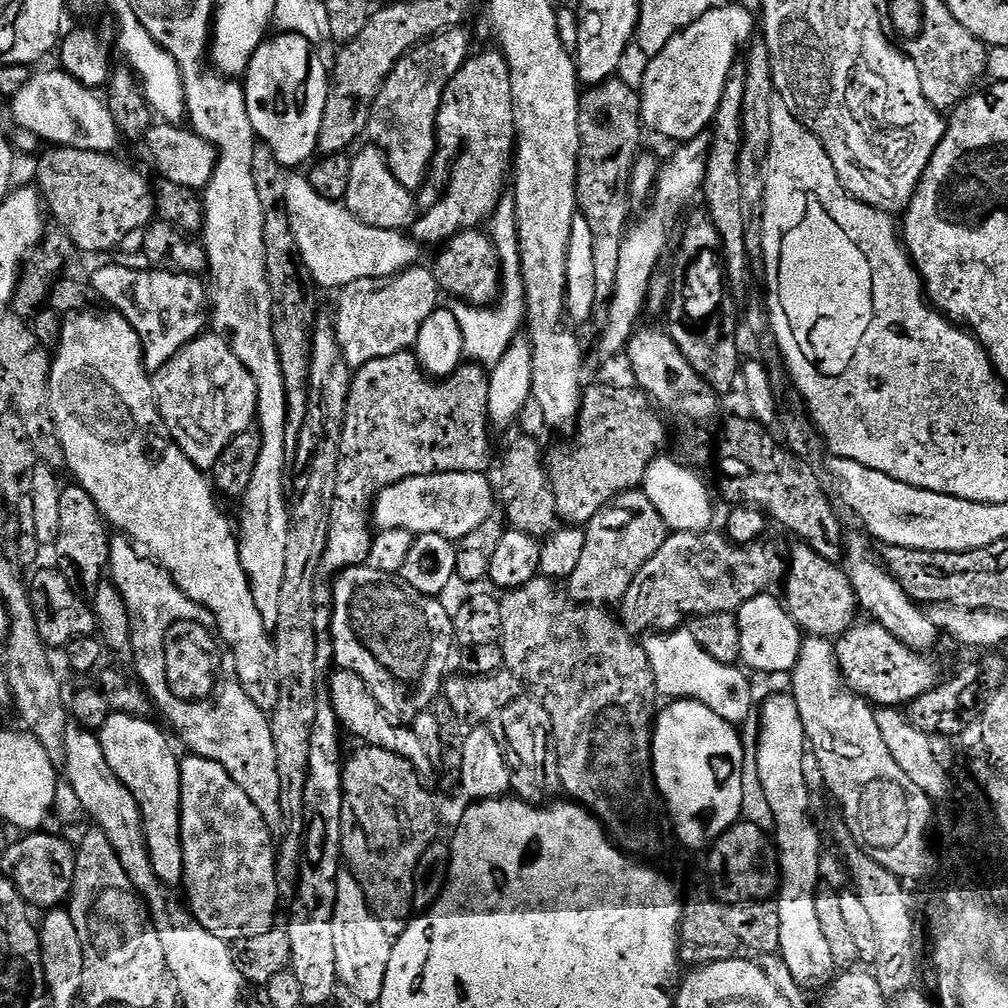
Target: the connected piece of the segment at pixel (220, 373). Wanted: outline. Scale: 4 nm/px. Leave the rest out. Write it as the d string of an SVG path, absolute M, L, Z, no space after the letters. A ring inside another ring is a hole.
M208 335L197 336L193 343L187 344L178 355L170 358L170 362L155 369L151 377L156 406L160 409L160 419L164 421L168 435L201 470L212 470L224 447L238 434L249 431L256 418L256 387L252 376L242 366L242 362L238 362L225 337Z

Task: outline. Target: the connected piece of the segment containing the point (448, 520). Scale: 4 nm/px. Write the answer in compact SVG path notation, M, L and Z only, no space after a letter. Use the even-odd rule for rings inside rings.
M435 472L433 476L415 476L408 481L403 480L386 490L382 490L374 501L370 512L370 520L380 530L410 530L419 535L440 535L453 542L459 542L464 536L470 535L478 526L487 520L494 509L494 493L491 479L484 472ZM408 488L420 491L420 500L412 496L408 500Z

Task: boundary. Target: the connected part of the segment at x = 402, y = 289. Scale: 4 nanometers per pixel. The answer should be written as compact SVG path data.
M431 267L406 268L394 276L368 277L339 289L334 319L337 344L352 370L366 362L411 349L422 322L438 307L438 287Z

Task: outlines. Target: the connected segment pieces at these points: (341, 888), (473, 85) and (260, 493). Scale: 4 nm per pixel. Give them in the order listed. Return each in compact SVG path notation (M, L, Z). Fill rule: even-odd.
M347 870L341 871L336 879L332 924L339 983L348 987L354 999L372 1006L379 1005L394 940L379 918L373 916L366 902L366 894L362 894L362 886L358 886L356 879Z
M476 55L469 57L463 67L452 76L450 82L444 87L442 102L439 103L438 114L436 115L435 143L437 149L451 150L456 152L460 142L468 140L468 151L459 154L458 162L450 176L450 184L438 202L430 205L419 218L411 223L411 237L419 243L449 241L459 232L468 232L477 229L480 223L483 224L495 212L501 199L500 192L504 178L508 176L512 159L514 156L515 143L508 140L506 126L484 126L482 122L482 110L478 110L478 74L480 74L480 60Z
M260 442L260 453L256 459L253 476L249 488L244 495L246 510L238 524L238 543L240 545L240 565L248 576L248 583L252 589L253 600L265 625L272 626L280 619L278 614L278 598L281 597L283 574L286 567L286 542L288 532L288 519L290 504L284 501L284 471L290 468L290 444L289 442Z

